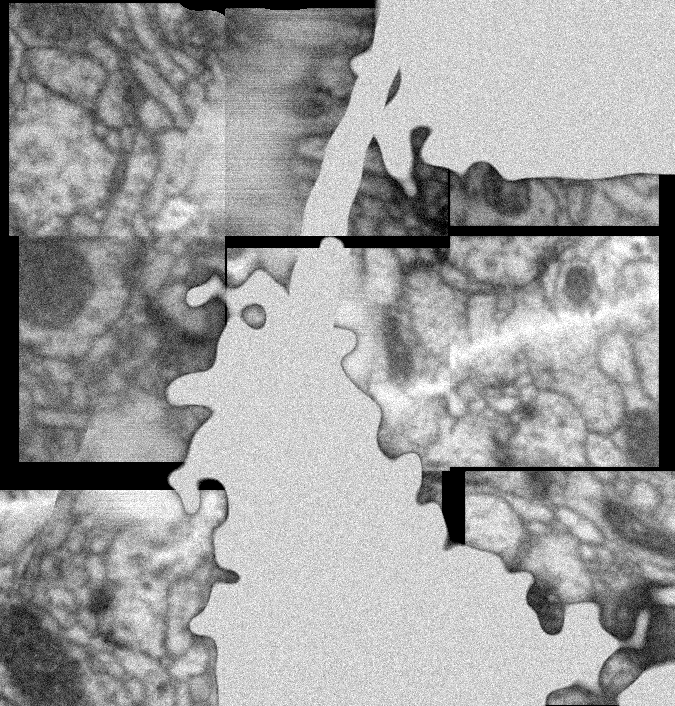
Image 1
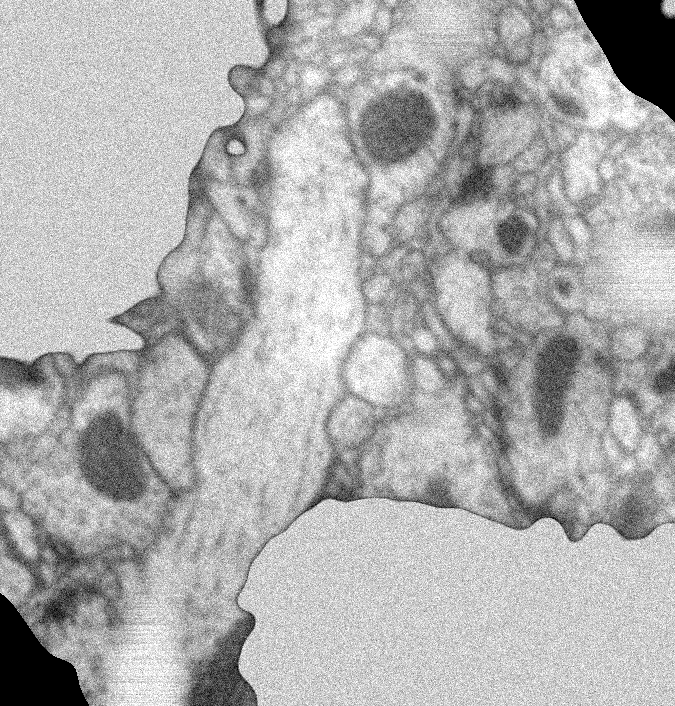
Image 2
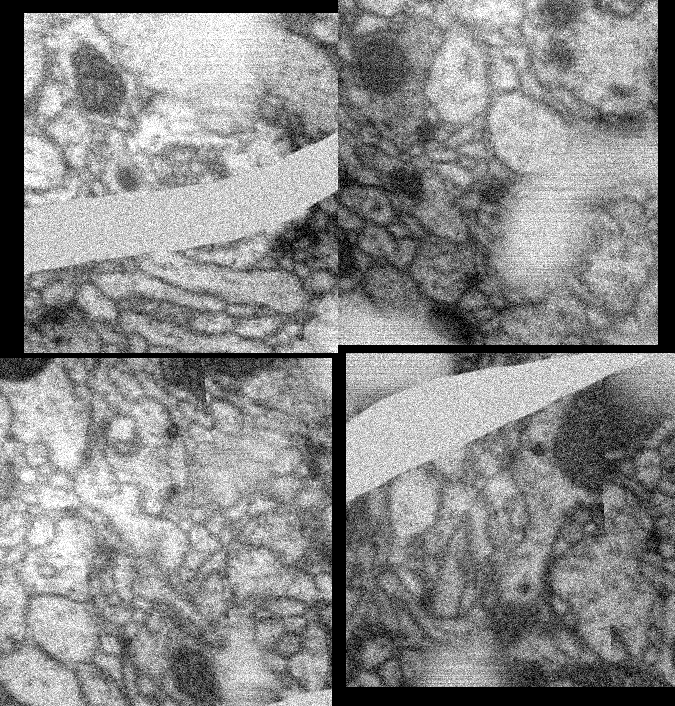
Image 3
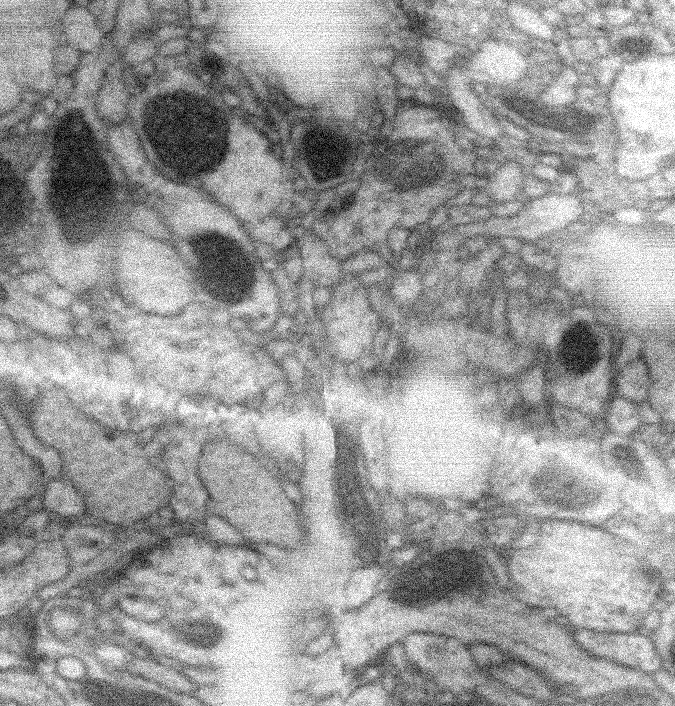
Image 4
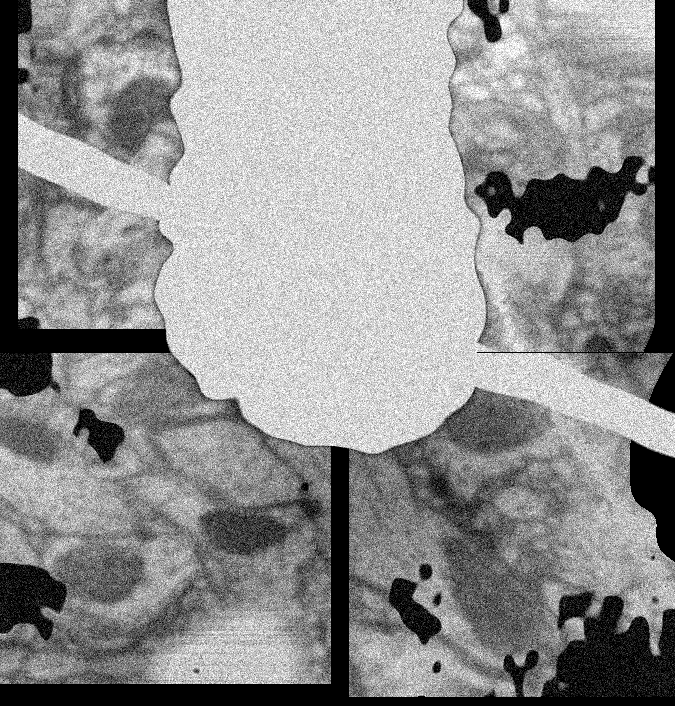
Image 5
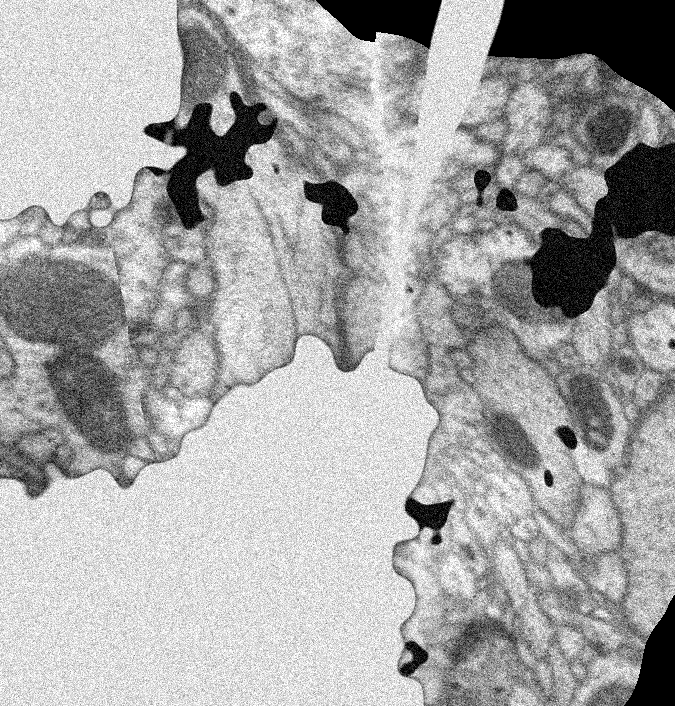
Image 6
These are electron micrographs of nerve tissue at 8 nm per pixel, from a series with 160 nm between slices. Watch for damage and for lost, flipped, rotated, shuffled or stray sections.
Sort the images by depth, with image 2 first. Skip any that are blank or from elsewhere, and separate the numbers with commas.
2, 5, 6, 3, 1, 4

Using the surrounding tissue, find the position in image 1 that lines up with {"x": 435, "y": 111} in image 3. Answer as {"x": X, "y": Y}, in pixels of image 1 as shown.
{"x": 586, "y": 583}

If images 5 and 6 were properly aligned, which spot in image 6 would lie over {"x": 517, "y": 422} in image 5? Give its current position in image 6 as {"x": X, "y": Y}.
{"x": 43, "y": 287}

